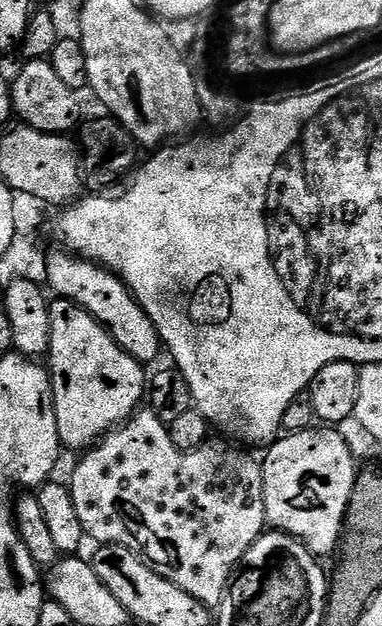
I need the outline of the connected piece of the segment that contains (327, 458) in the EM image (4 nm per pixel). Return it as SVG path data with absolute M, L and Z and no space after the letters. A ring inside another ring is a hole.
M311 426L305 432L292 432L274 441L265 449L264 479L266 481L266 523L271 529L296 536L309 552L337 553L340 529L346 517L346 502L352 494L356 475L356 459L346 448L337 430L326 426Z

